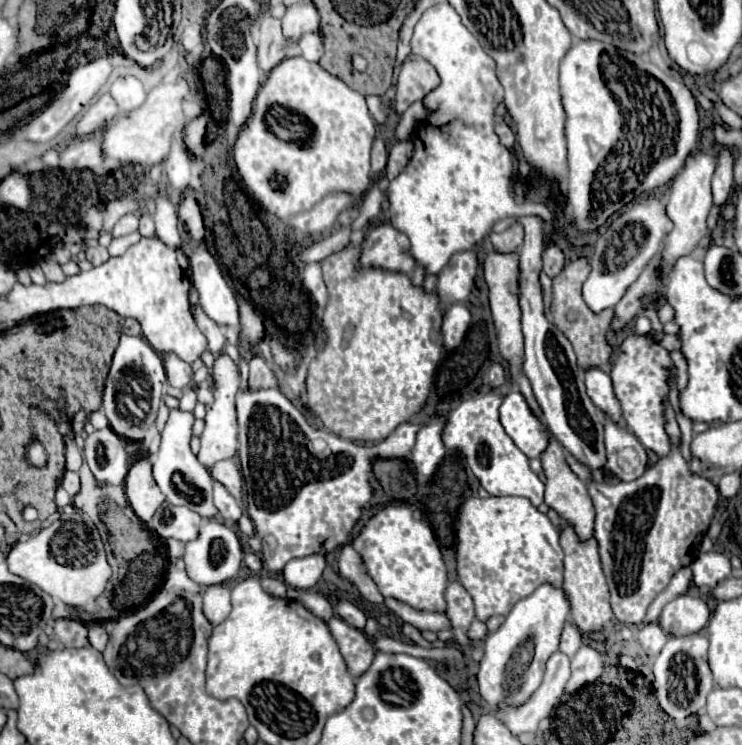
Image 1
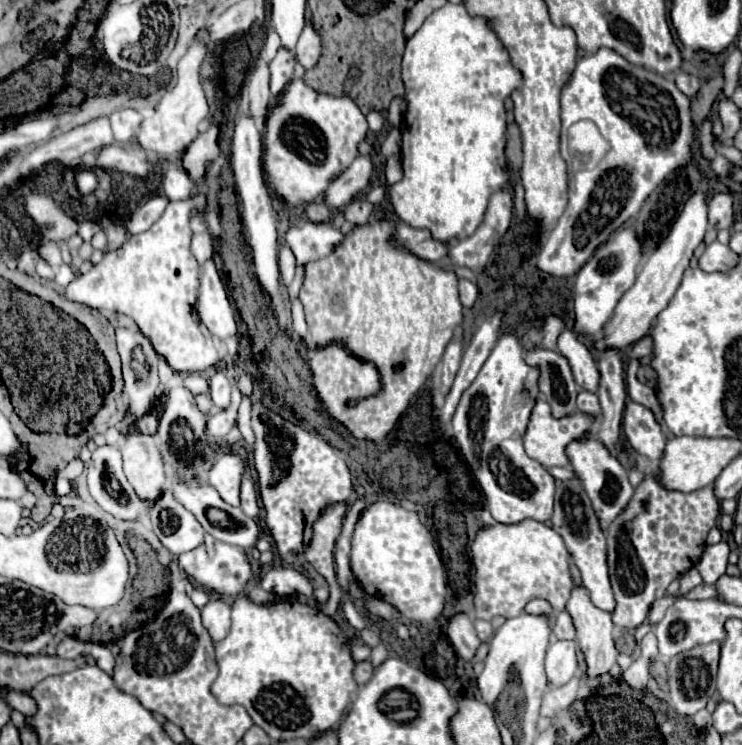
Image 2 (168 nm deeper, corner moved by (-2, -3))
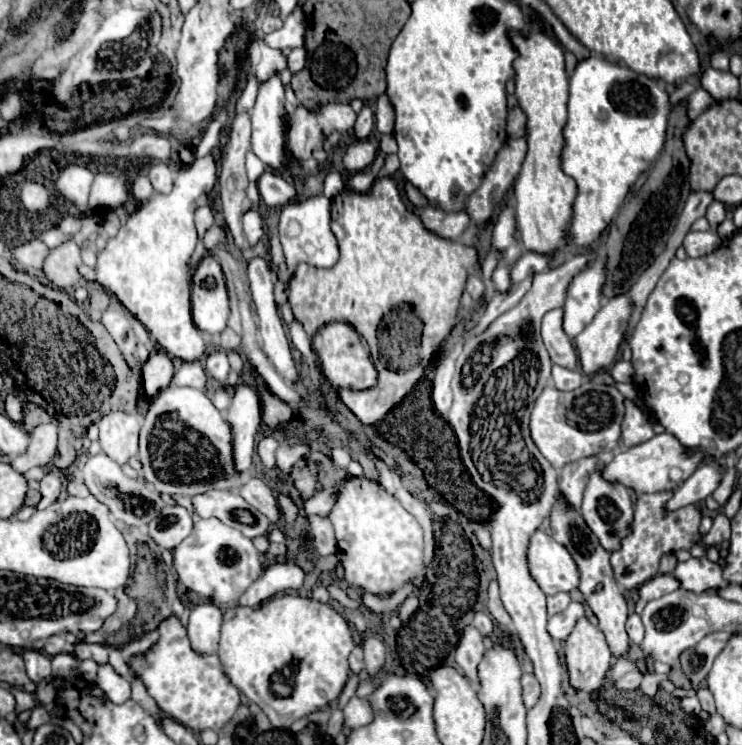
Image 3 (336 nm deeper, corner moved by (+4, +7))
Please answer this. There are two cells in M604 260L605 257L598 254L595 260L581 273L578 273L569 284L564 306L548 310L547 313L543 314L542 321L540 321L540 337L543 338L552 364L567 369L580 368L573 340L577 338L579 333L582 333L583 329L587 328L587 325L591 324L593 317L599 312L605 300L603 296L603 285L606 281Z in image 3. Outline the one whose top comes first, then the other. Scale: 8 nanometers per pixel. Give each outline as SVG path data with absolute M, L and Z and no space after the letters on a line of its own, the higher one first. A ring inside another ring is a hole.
M598 254L586 269L578 273L569 284L564 306L562 328L569 340L577 338L593 317L599 312L605 300L603 285L606 281L603 255Z
M554 308L543 314L542 321L540 321L540 337L543 338L552 364L567 369L578 369L580 365L576 348L562 328L563 315L562 308Z

